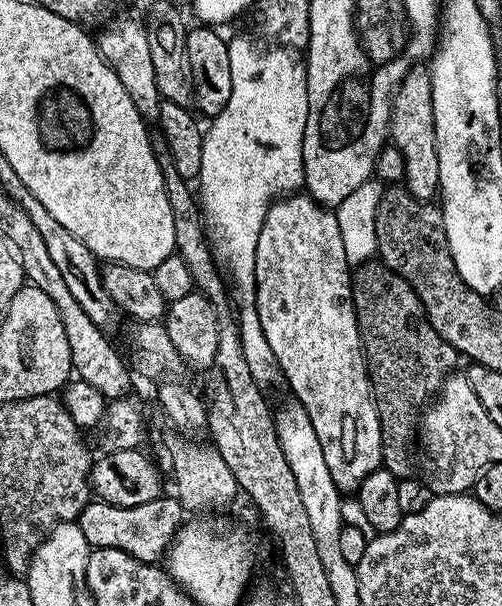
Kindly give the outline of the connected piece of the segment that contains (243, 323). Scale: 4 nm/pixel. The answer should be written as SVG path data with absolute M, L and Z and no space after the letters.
M245 36L230 39L228 45L231 58L231 98L227 98L227 106L223 106L218 116L212 117L210 124L213 125L204 133L199 203L201 214L205 217L207 235L232 284L231 292L239 315L240 338L247 366L257 384L268 386L276 379L279 380L281 375L274 352L267 345L266 335L263 334L262 322L259 321L255 290L255 246L259 246L259 230L263 230L263 222L274 200L294 195L305 182L303 130L307 126L309 113L307 82L304 63L300 59L296 60L293 57L296 55L290 49L280 46L260 48L255 41L248 40Z

